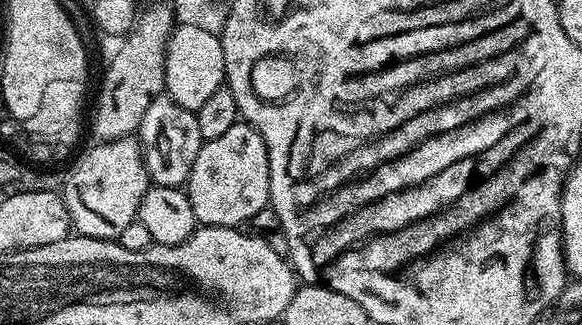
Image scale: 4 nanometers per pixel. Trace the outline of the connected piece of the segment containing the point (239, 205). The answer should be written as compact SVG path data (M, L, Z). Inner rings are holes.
M239 122L232 130L203 143L184 191L192 202L199 225L207 228L238 228L249 222L270 202L268 150L264 138L250 124Z

